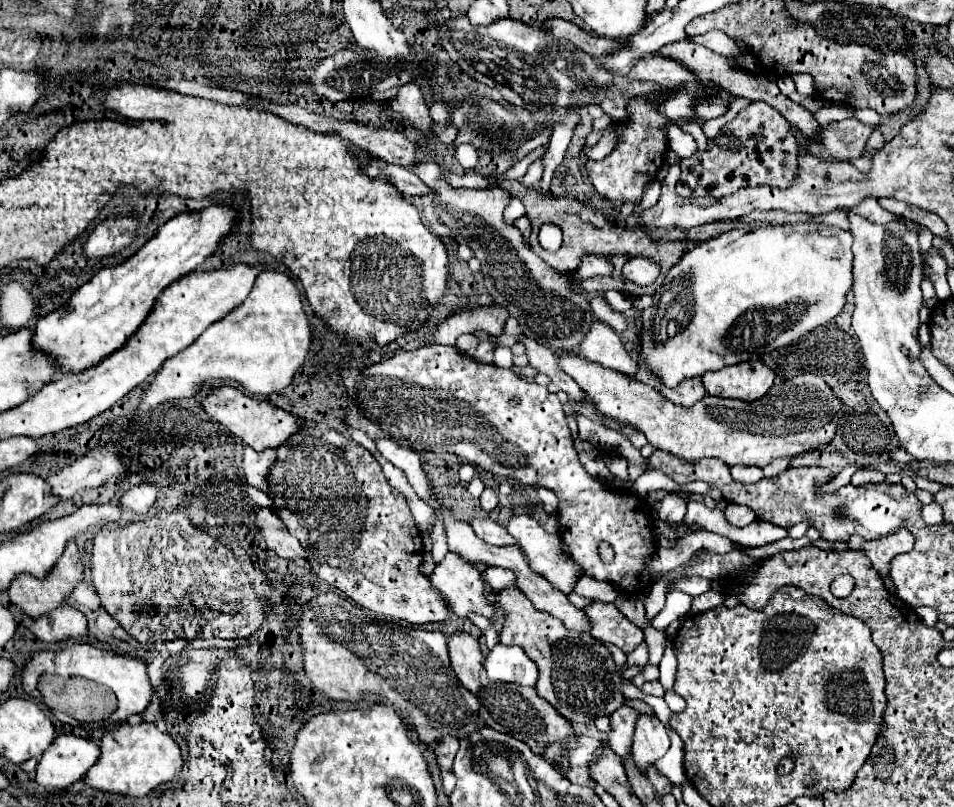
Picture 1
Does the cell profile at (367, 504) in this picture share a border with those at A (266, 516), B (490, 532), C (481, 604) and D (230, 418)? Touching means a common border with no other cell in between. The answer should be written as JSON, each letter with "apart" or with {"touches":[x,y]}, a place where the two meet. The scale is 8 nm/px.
{"A":{"touches":[291,533]},"B":"apart","C":{"touches":[439,594]},"D":{"touches":[291,437]}}

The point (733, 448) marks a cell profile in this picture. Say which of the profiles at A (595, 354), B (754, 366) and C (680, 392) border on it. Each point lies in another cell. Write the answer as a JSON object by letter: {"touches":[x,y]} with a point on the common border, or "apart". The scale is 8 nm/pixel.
{"A":{"touches":[603,365]},"B":{"touches":[739,398]},"C":{"touches":[677,403]}}

